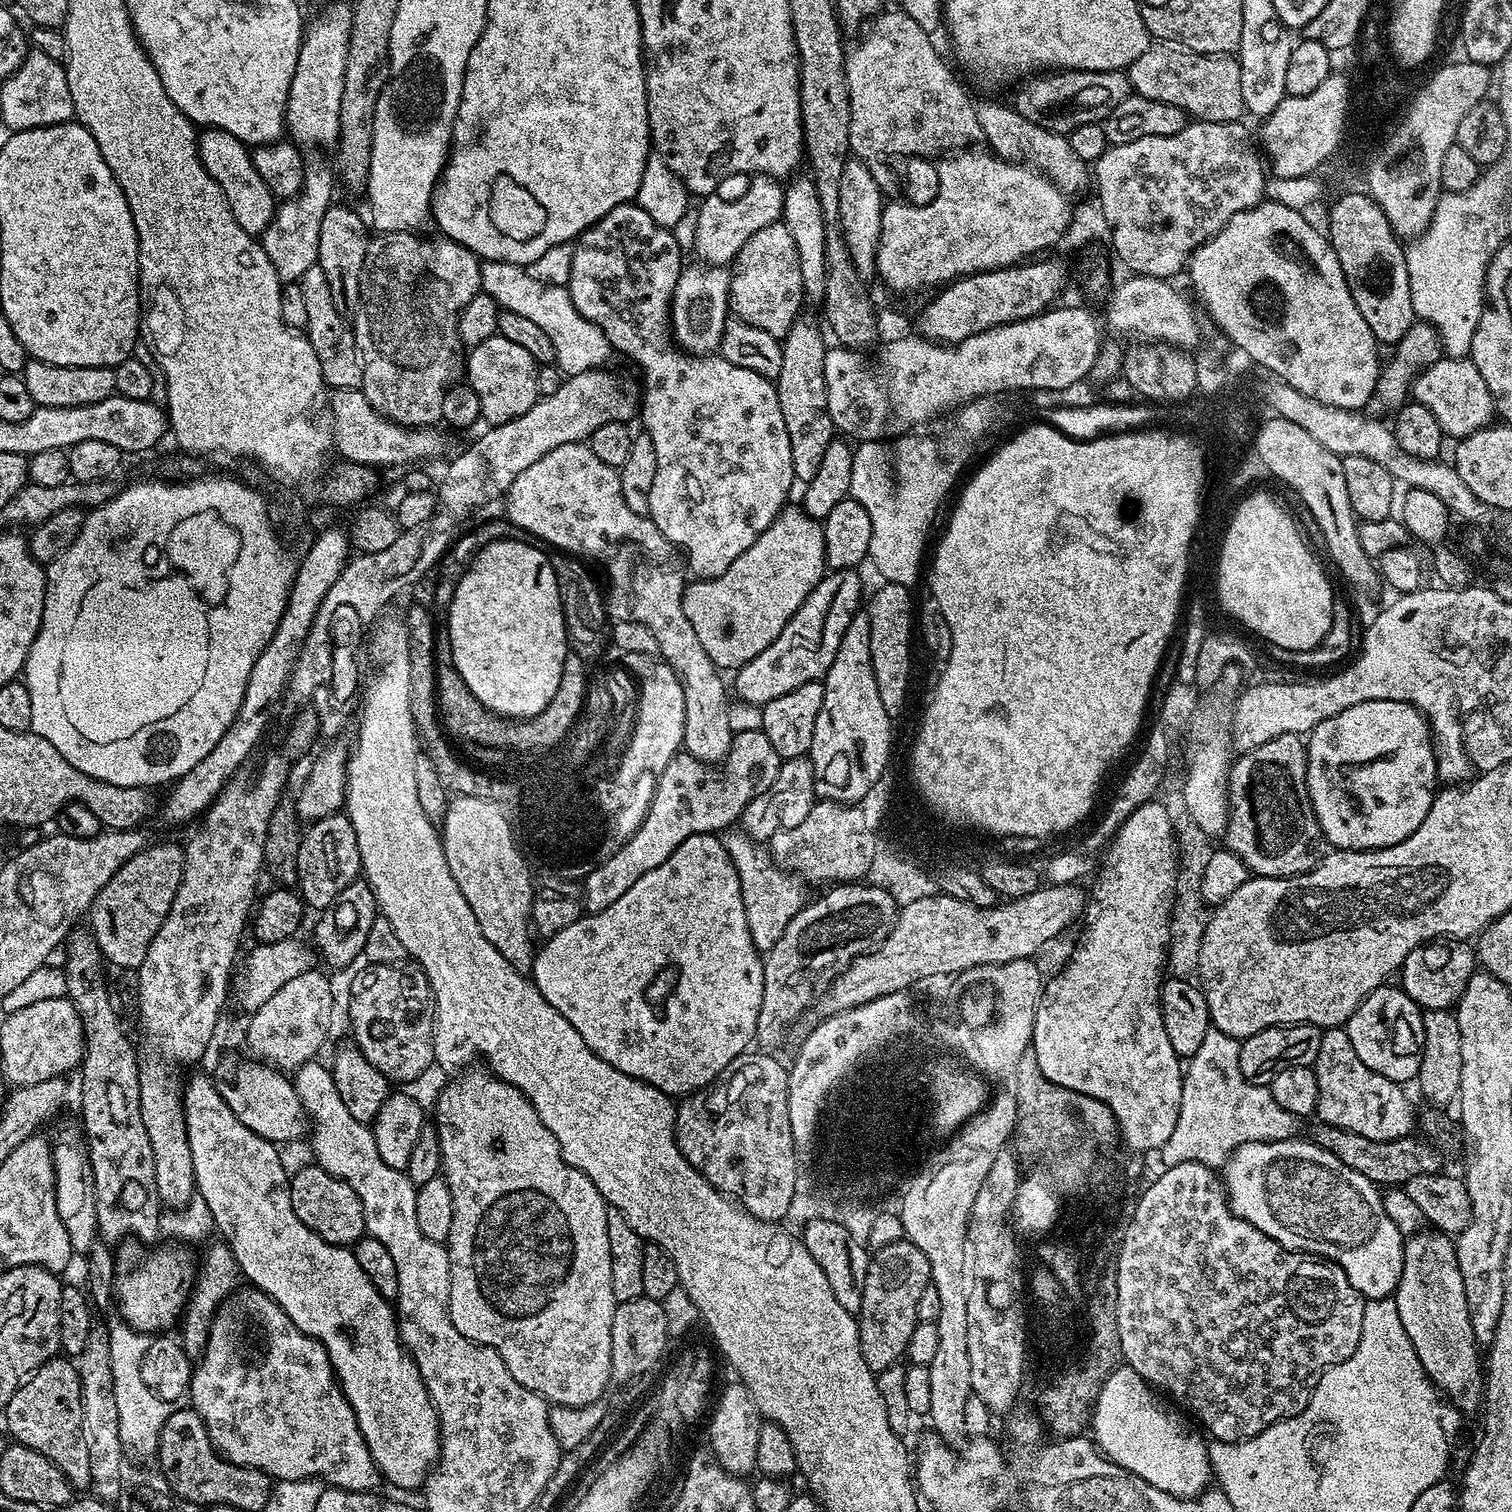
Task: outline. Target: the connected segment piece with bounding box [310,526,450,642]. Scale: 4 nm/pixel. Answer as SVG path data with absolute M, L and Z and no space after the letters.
M431 527L409 528L401 531L399 538L387 550L356 554L345 564L342 574L330 586L328 599L320 605L316 615L316 623L310 633L314 641L327 641L331 634L331 614L337 608L350 606L357 611L362 622L368 626L372 619L395 598L396 592L411 586L420 580L428 571L440 564L442 557L450 548L450 538L444 532L431 532Z

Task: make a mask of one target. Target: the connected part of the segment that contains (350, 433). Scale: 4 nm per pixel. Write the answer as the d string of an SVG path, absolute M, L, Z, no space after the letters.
M346 388L336 390L332 395L332 416L336 419L334 427L334 448L341 452L349 464L369 464L372 468L383 470L394 464L411 465L411 460L428 460L440 456L448 448L448 440L439 427L403 428L400 424L378 414L366 402L363 391Z

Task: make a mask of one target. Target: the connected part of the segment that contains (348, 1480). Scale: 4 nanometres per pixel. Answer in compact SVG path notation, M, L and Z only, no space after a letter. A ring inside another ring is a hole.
M244 1286L233 1291L226 1303L216 1311L216 1317L212 1319L212 1325L208 1331L208 1341L204 1347L204 1355L199 1357L198 1363L193 1367L190 1387L190 1398L192 1396L191 1407L201 1416L202 1422L212 1440L212 1447L226 1461L233 1464L242 1464L245 1468L257 1468L262 1470L273 1481L282 1480L314 1480L317 1479L325 1485L333 1488L345 1488L346 1490L362 1490L363 1492L375 1489L376 1483L381 1483L382 1477L376 1471L376 1463L370 1454L370 1450L364 1441L362 1430L356 1421L354 1410L350 1402L344 1397L344 1392L340 1385L336 1383L336 1372L332 1368L332 1363L322 1342L318 1342L313 1336L308 1336L294 1324L291 1318L278 1306L278 1302L272 1300L266 1293L260 1291L255 1286ZM248 1324L256 1327L256 1332L260 1335L260 1353L257 1354L252 1348L243 1348L244 1339L248 1336Z

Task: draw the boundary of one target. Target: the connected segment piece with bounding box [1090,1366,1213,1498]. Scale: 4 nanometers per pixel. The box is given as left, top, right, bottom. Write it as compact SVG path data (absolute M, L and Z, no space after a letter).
M1127 1366L1113 1367L1104 1377L1100 1392L1096 1395L1096 1403L1092 1405L1090 1417L1090 1436L1097 1448L1105 1457L1113 1460L1128 1472L1138 1474L1158 1490L1166 1490L1166 1494L1183 1496L1185 1498L1199 1497L1200 1493L1209 1487L1213 1479L1212 1463L1208 1461L1208 1444L1198 1437L1191 1436L1162 1405L1156 1401L1157 1393L1153 1391L1147 1380L1140 1377L1133 1368Z

